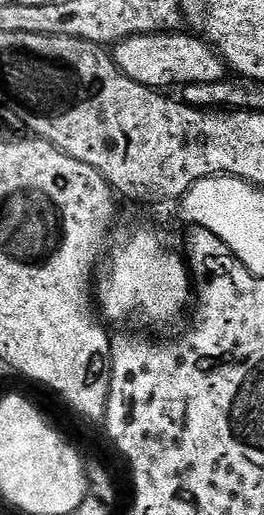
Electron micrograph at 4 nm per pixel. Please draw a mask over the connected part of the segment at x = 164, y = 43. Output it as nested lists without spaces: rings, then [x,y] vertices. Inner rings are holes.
[[[164,32],[161,34],[138,34],[129,39],[131,46],[132,80],[147,87],[158,87],[159,78],[171,82],[176,78],[179,84],[192,82],[221,82],[224,81],[224,63],[218,53],[206,41],[198,42],[184,32]]]

